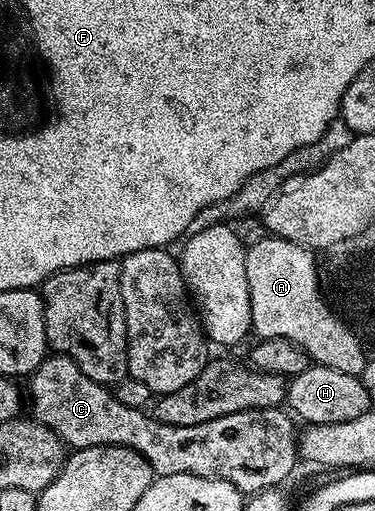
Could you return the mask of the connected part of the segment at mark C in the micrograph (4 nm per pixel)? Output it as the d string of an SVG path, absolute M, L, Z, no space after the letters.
M56 353L50 354L33 370L27 383L31 389L32 416L56 433L66 446L76 450L91 447L130 447L149 462L157 475L187 473L195 477L211 477L235 485L235 489L242 493L256 493L280 488L281 482L292 473L293 466L299 463L299 431L298 428L293 428L294 420L290 412L281 407L247 409L199 425L167 425L160 423L144 410L127 409L127 405L120 403L108 386L92 383L74 363Z

